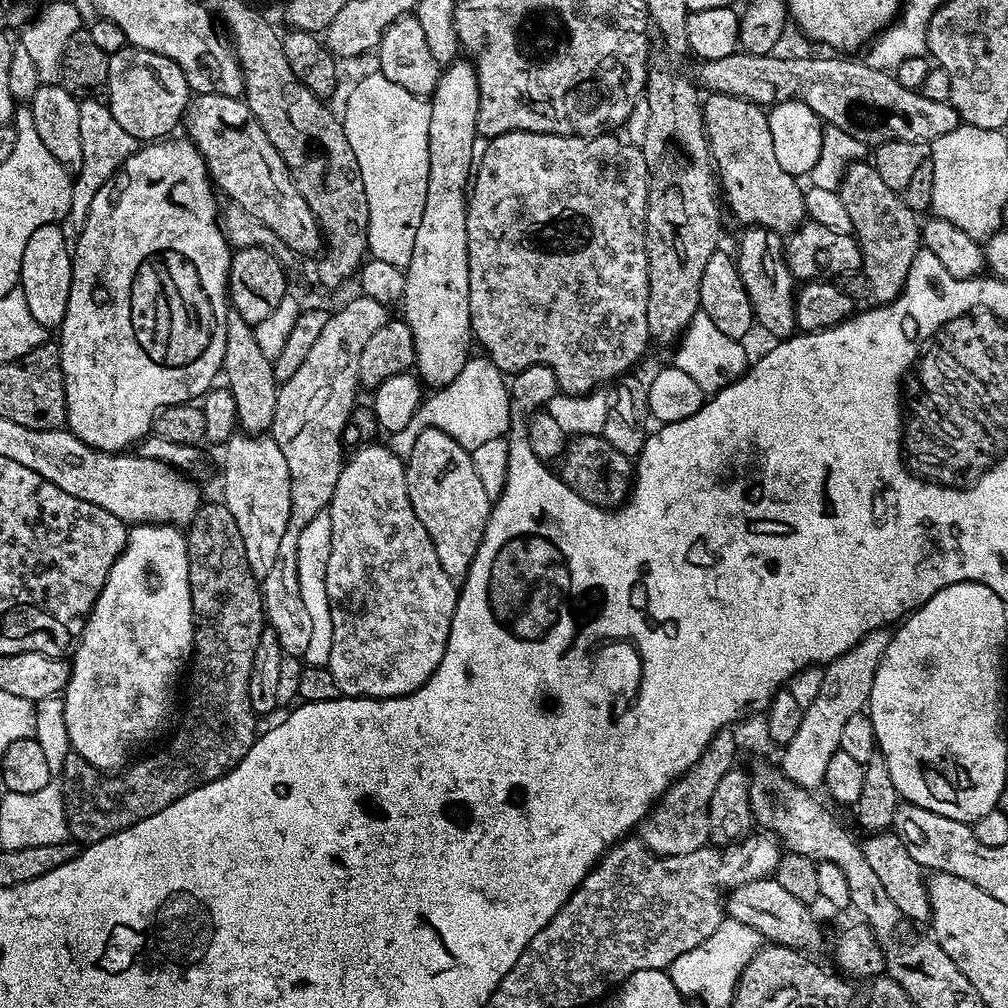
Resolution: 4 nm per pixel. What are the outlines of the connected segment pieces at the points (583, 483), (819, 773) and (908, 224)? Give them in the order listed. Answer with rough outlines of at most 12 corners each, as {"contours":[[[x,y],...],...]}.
{"contours":[[[602,434],[574,436],[558,475],[574,494],[615,510],[634,464]],[[867,632],[824,668],[778,761],[824,788],[850,714],[868,707],[889,639]],[[875,163],[838,191],[877,305],[900,296],[922,251],[917,213]]]}

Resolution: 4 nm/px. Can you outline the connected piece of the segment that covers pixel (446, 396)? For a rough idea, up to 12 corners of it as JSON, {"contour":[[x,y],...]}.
{"contour":[[469,355],[454,382],[433,391],[391,433],[406,458],[427,428],[469,450],[510,423],[505,373]]}

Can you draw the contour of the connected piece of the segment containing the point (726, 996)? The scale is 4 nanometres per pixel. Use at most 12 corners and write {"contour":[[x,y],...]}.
{"contour":[[726,918],[666,971],[681,996],[731,1005],[758,930]]}

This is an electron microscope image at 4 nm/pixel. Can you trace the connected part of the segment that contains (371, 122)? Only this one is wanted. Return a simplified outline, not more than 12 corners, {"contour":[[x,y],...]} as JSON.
{"contour":[[379,70],[342,123],[371,259],[407,269],[426,206],[430,103]]}

